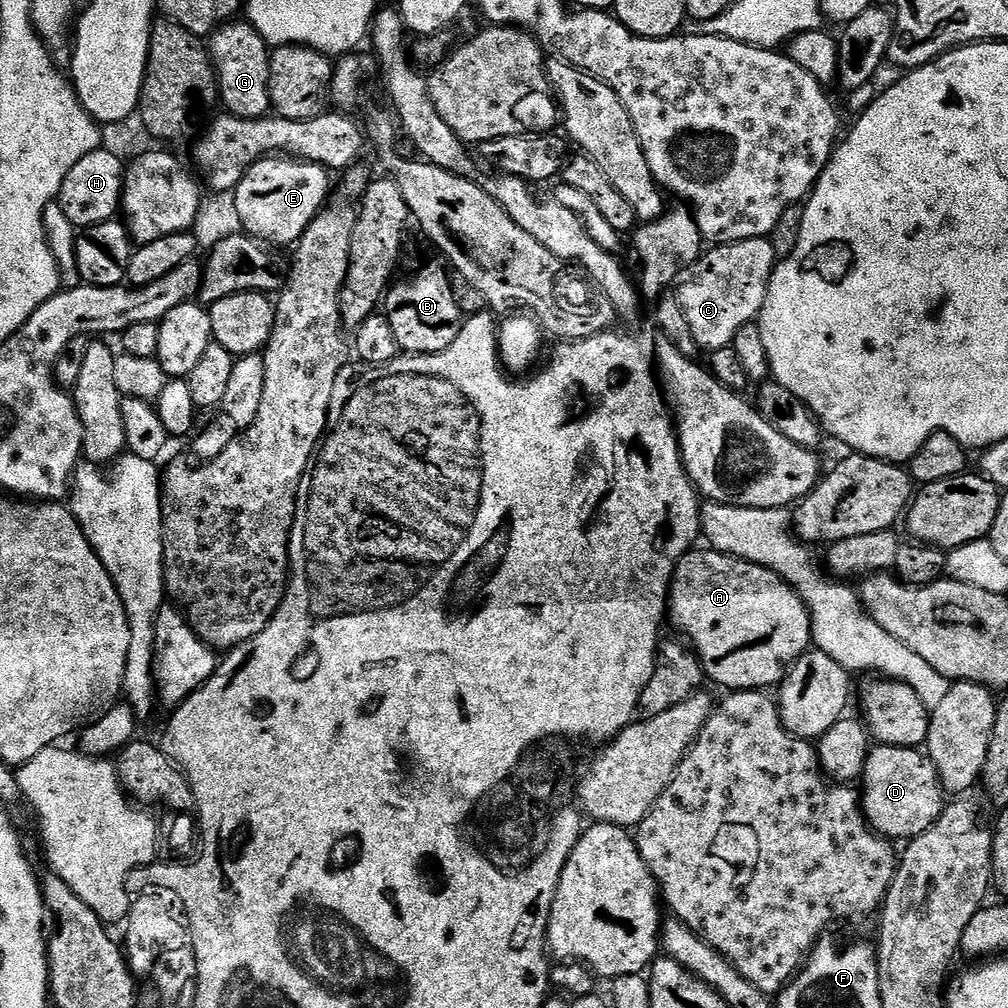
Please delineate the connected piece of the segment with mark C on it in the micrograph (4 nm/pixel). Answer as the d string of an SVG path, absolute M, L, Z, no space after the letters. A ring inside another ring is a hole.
M768 238L722 244L707 250L708 253L705 251L683 269L674 294L682 306L682 314L686 314L697 349L704 351L705 348L705 353L711 354L719 348L729 347L734 334L759 317L766 302L772 270L778 263L778 253L772 249Z

